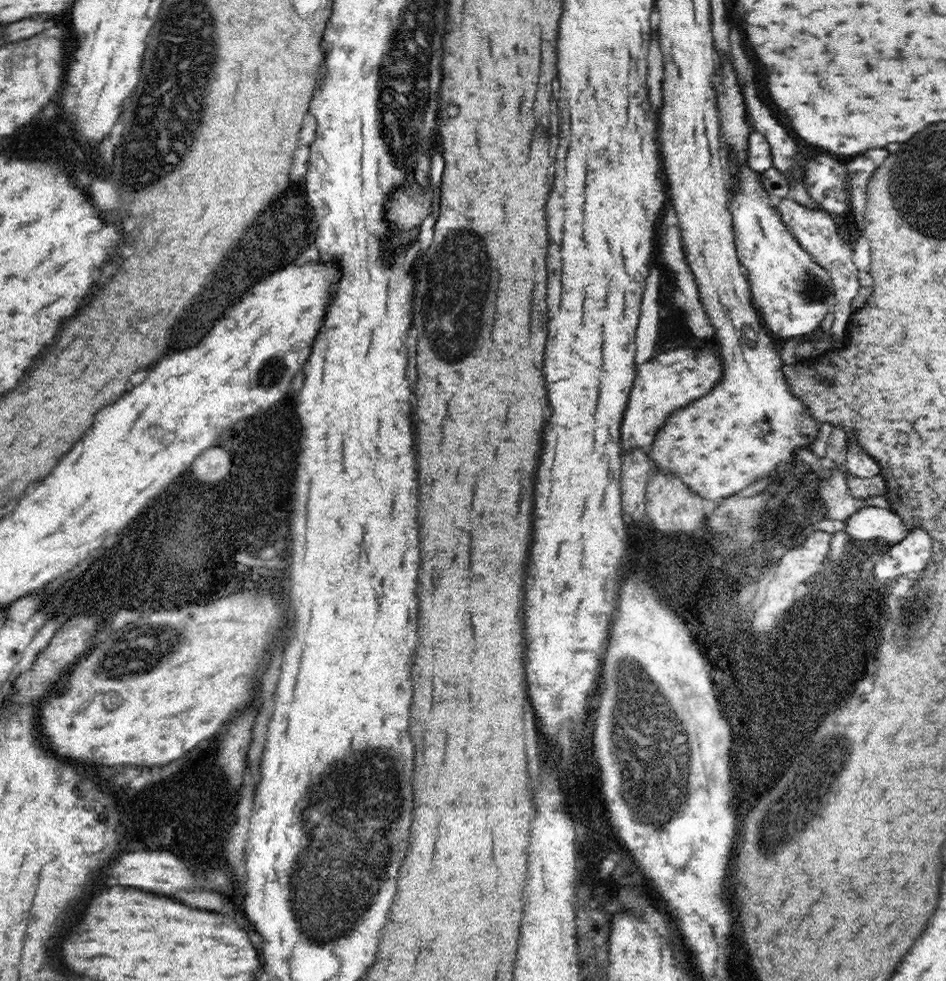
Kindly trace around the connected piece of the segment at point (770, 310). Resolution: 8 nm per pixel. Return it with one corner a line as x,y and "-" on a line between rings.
740,166
738,194
731,198
733,232
737,255
748,272
753,303
761,320
776,337
789,339
806,336
820,327
826,314
836,304
831,273
816,264
791,233
779,215
778,208
770,206
770,196
763,188
762,176
748,166

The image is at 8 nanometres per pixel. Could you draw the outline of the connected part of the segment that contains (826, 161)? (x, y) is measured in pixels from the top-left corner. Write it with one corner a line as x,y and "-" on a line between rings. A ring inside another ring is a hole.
830,156
808,160
801,181
819,209
842,214
849,208
848,172
838,160

